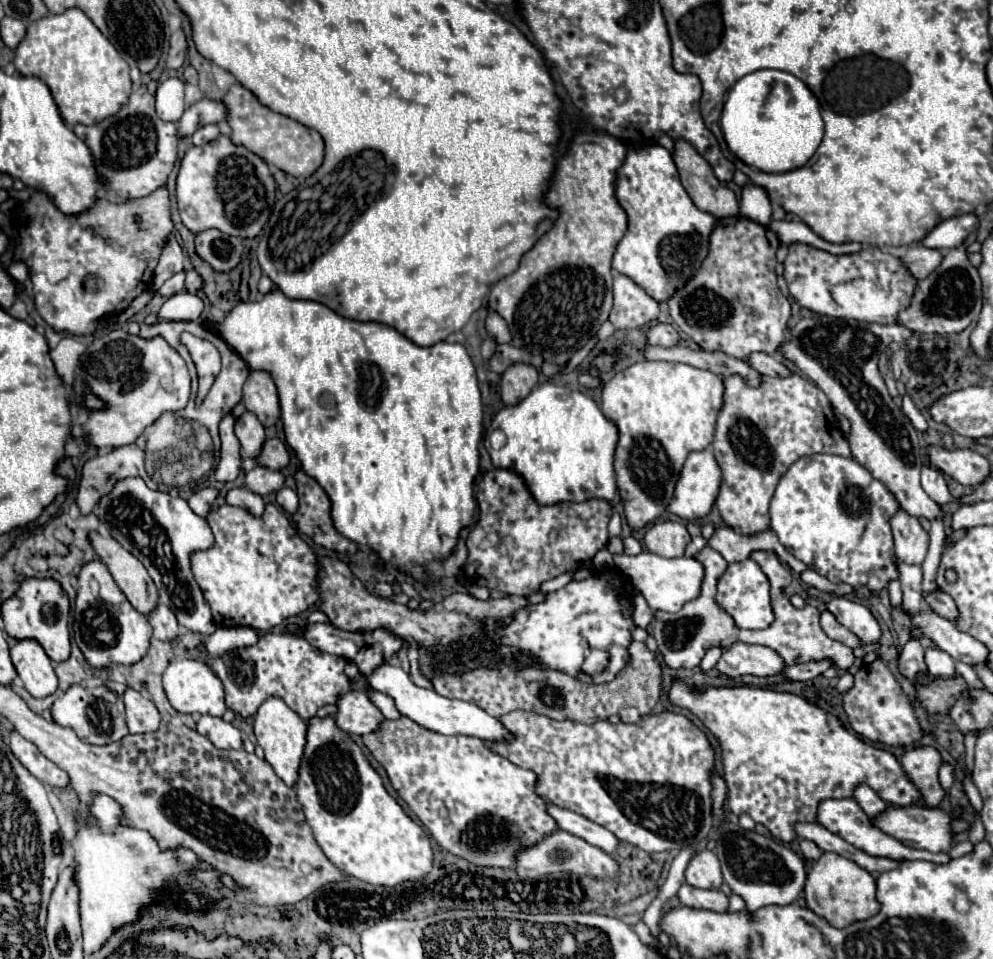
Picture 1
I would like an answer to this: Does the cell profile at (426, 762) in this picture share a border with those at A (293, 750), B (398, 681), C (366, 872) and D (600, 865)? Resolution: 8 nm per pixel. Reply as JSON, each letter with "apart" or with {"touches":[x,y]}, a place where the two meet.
{"A":"apart","B":{"touches":[439,732]},"C":{"touches":[426,831]},"D":{"touches":[531,845]}}

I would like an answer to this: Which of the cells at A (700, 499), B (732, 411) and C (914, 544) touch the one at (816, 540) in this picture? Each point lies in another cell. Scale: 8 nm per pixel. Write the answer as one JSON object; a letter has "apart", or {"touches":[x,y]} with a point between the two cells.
{"A":"apart","B":{"touches":[787,470]},"C":{"touches":[892,532]}}

